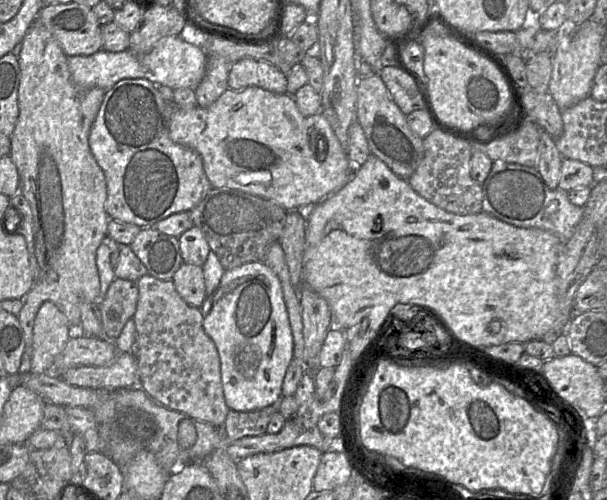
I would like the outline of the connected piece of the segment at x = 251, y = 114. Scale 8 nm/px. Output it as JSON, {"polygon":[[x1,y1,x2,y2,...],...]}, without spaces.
{"polygon":[[260,87,227,89,206,108,176,108,169,123,169,137,195,150,202,158,212,188,229,188,277,203,286,210,307,210,341,189,354,171,346,151,321,114,303,116,289,94,277,94]]}

